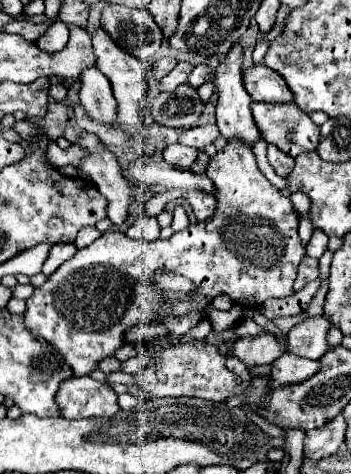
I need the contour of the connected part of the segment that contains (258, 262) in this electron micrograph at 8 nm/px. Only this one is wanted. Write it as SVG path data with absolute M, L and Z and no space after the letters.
M230 138L224 150L216 152L216 156L210 158L206 176L214 180L214 196L218 204L210 220L192 224L186 230L176 232L168 240L136 242L124 234L100 236L90 246L80 248L26 300L26 328L50 342L50 346L64 356L76 376L86 376L98 366L102 358L112 356L124 344L122 336L126 328L136 324L150 324L160 318L158 312L162 312L162 292L156 290L150 282L162 270L182 274L196 284L192 304L178 304L172 310L176 316L182 316L192 308L202 310L218 294L228 294L236 304L252 308L262 306L268 298L286 298L294 294L292 286L296 280L296 270L306 254L306 248L302 246L298 236L298 214L292 206L290 196L282 194L274 184L266 180L266 176L258 168L252 146L238 138Z

